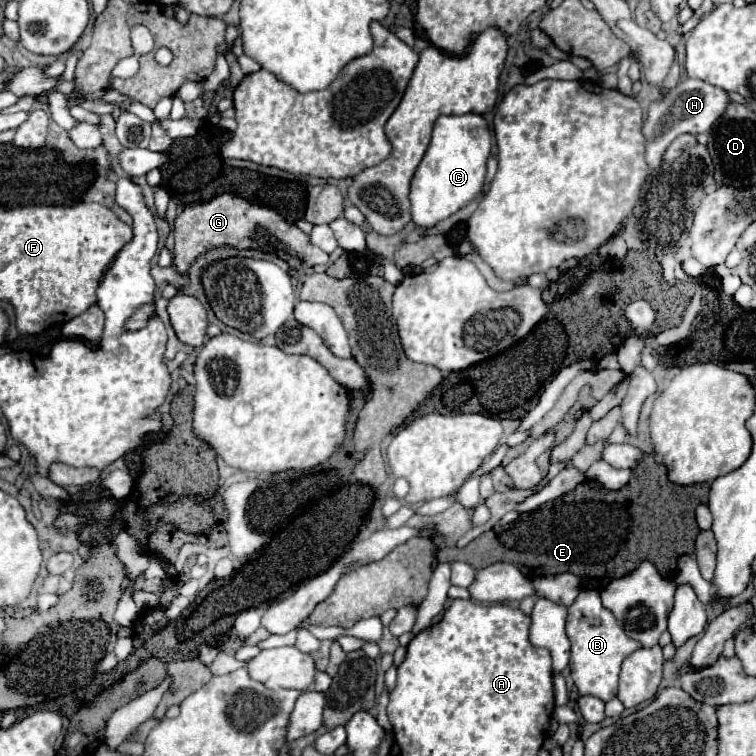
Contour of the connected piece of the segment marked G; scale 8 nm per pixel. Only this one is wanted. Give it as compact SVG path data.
M231 193L219 195L219 197L215 197L207 203L195 203L195 205L185 207L177 215L173 235L175 235L173 265L181 275L187 273L189 265L193 263L193 259L199 253L203 253L211 247L223 245L223 243L235 245L239 249L249 247L249 249L271 251L295 269L305 269L305 267L313 267L313 265L329 265L331 263L327 253L323 253L319 247L315 247L301 229L297 229L295 225L281 219L273 209L251 205L249 201L245 201L241 197L235 197Z

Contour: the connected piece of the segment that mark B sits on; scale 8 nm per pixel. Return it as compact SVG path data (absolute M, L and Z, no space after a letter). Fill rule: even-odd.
M599 591L579 593L579 597L569 607L565 631L571 641L571 661L569 661L571 677L575 681L575 687L581 691L581 695L595 695L603 701L615 697L621 663L627 655L637 651L641 645L629 639L623 633L623 629L619 629L613 613L603 607Z

